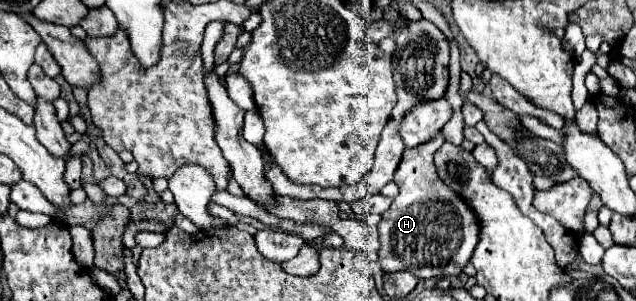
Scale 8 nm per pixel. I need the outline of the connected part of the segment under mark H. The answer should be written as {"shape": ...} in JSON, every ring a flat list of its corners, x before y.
{"shape":[[437,132,431,140,403,150,401,164,395,172,399,196,379,222,381,248,377,262,385,272,407,270,417,278,421,278,421,272,461,272,473,256,479,242,479,218,467,206,465,198,455,194,437,176,433,154,443,142,443,134]]}

